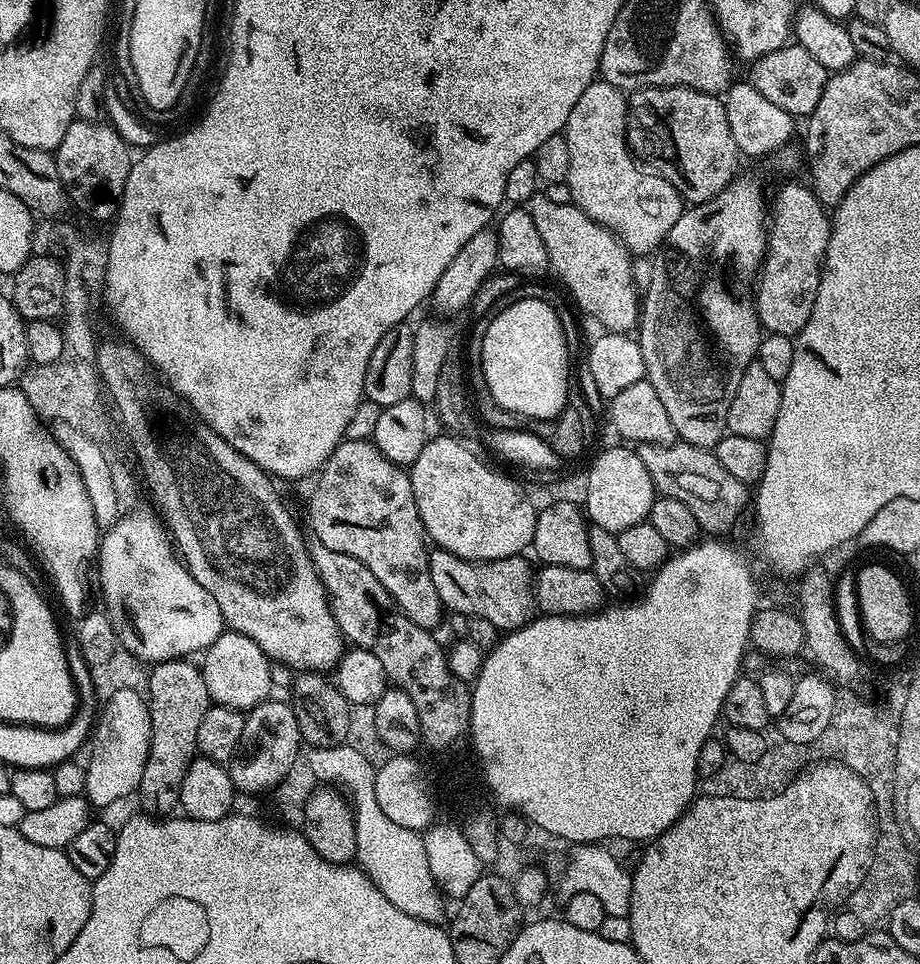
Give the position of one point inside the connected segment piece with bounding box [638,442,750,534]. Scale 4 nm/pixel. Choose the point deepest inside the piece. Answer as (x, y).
(693, 475)

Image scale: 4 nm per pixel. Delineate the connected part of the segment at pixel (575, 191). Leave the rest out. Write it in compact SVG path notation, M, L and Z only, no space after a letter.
M597 78L582 90L582 98L574 102L562 133L570 146L567 181L575 207L609 228L629 252L650 254L646 252L655 253L667 240L686 204L666 178L643 167L636 168L637 161L626 143L627 119L628 102L621 89Z

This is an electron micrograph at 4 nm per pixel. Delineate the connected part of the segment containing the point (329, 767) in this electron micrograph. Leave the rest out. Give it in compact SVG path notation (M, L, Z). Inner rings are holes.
M345 742L325 748L309 747L307 752L308 768L313 778L320 780L316 782L339 790L350 801L356 843L355 863L367 874L370 882L386 894L386 902L402 910L402 914L410 914L410 918L418 918L427 924L440 924L446 900L430 874L423 835L406 826L398 826L398 822L392 821L382 811L376 797L377 769L374 764L372 768L371 762L350 745Z

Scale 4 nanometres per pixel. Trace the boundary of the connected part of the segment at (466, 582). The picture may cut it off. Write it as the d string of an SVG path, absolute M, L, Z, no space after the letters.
M433 547L428 553L430 579L445 609L461 612L461 617L477 616L494 622L501 630L521 628L528 623L534 608L534 592L530 587L530 572L523 555L501 560L463 560L444 548Z

